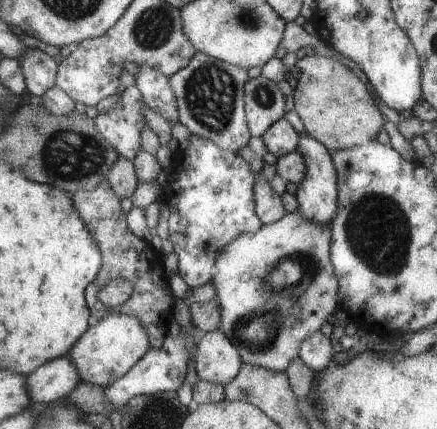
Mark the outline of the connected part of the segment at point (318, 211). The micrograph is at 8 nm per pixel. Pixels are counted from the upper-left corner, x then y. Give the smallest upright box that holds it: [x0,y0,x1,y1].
[295,134,337,226]

